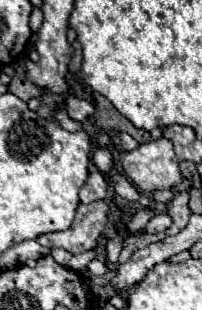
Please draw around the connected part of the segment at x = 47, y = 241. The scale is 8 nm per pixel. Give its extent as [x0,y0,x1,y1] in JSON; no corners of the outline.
[37,201,109,253]

